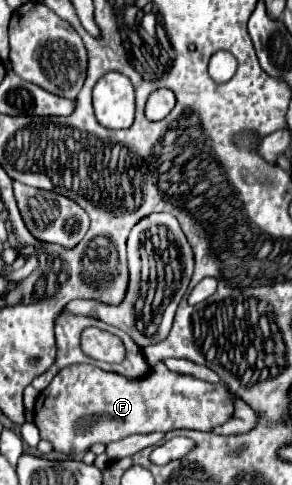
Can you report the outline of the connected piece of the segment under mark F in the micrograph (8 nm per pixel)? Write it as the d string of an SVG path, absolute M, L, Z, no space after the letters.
M162 362L146 378L138 378L138 380L124 378L122 374L116 374L116 372L106 372L94 364L76 364L76 366L62 368L54 376L54 380L48 384L48 388L40 392L34 404L34 424L38 426L42 440L48 440L52 444L54 452L80 454L80 452L86 452L96 442L110 444L130 434L170 432L178 428L208 432L214 426L224 424L230 418L232 410L234 410L232 394L224 384L210 384L204 380L196 380L192 376L170 372Z

